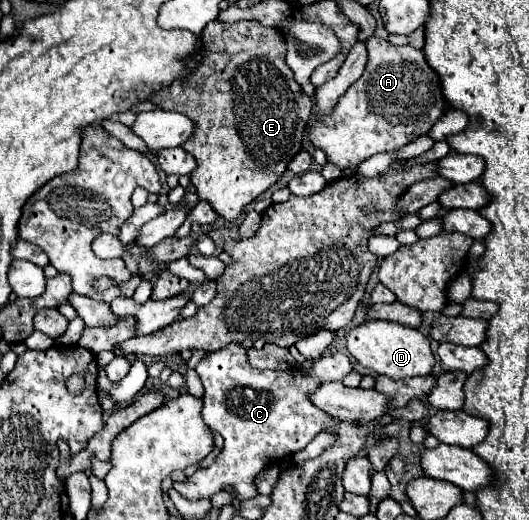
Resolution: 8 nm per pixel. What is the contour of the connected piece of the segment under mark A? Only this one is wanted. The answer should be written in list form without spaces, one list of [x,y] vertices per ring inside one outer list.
[[[370,36],[364,44],[368,52],[364,74],[338,100],[332,116],[316,122],[308,134],[310,142],[326,152],[328,162],[342,170],[356,168],[378,152],[406,146],[412,138],[426,134],[446,112],[440,78],[426,64],[420,50],[390,46],[376,36]]]

